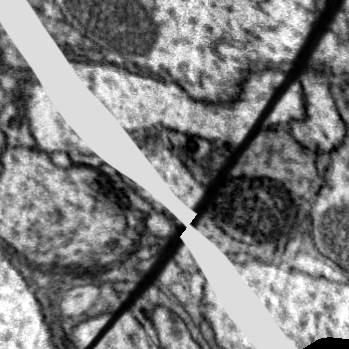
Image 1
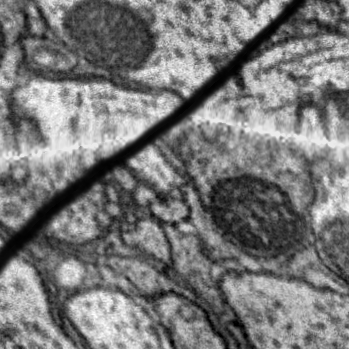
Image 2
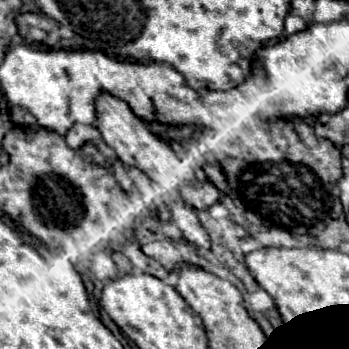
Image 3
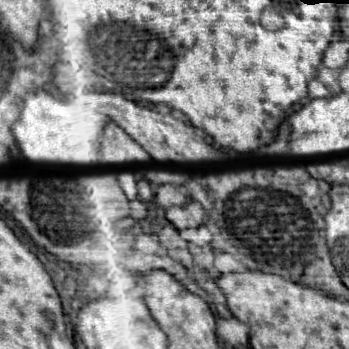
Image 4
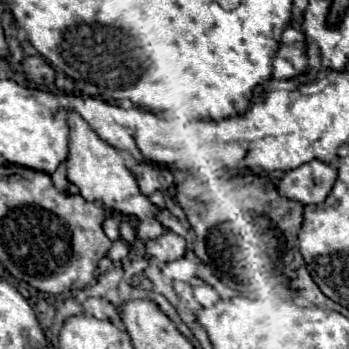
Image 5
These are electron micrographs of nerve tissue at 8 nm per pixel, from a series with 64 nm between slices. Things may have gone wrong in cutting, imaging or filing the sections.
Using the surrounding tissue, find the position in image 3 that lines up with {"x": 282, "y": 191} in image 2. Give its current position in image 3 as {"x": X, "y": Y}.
{"x": 311, "y": 168}

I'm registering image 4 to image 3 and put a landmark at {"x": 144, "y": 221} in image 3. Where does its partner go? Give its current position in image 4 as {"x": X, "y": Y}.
{"x": 124, "y": 237}

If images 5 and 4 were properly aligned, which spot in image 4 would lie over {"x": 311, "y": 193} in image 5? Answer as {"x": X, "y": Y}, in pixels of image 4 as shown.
{"x": 341, "y": 180}

